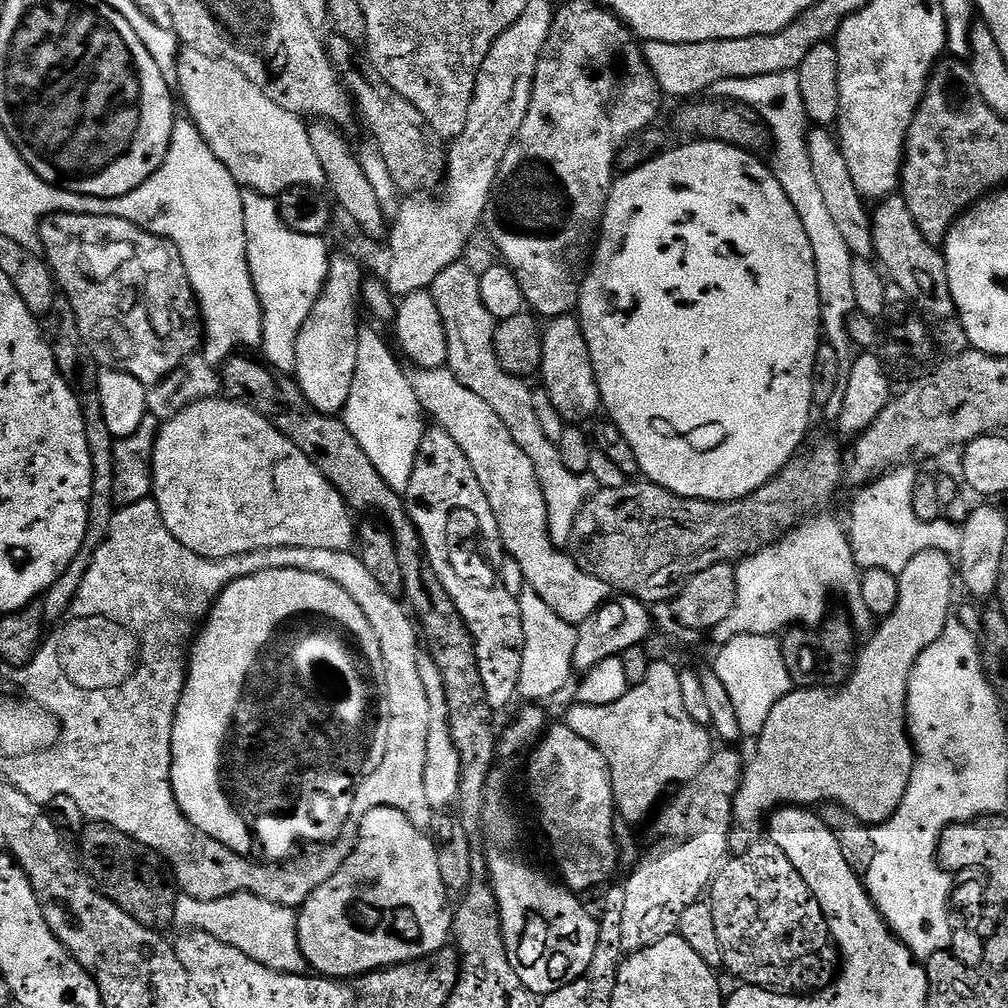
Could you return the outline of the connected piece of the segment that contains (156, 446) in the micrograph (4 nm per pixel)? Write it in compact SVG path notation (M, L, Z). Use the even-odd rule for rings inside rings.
M231 398L199 400L186 406L186 410L174 414L174 418L163 421L159 427L152 446L151 499L156 501L166 530L170 530L170 534L174 534L174 538L178 538L178 542L182 542L182 546L186 546L186 550L190 550L202 558L217 560L218 558L230 558L234 554L246 554L254 550L281 548L282 546L310 546L310 550L346 552L357 543L358 528L355 523L352 525L353 513L345 504L340 491L320 473L318 466L314 466L314 462L310 462L310 458L306 458L306 454L302 454L302 450L298 450L298 446L294 446L294 442L290 442L290 438L286 438L268 421L268 417L260 412L255 412L248 404L241 404L239 400Z

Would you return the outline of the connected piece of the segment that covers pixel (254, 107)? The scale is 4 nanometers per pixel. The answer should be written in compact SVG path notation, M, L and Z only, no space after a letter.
M188 48L176 57L175 76L180 83L179 99L180 96L184 99L184 108L188 111L185 112L187 119L195 124L206 146L214 150L214 158L218 158L218 162L230 170L241 189L276 198L287 188L320 190L325 187L322 162L318 162L318 154L314 154L314 146L310 146L309 125L290 110L282 110L278 102L266 98L266 94L262 94L262 90L258 90L258 86L254 86L246 74L225 60L215 60Z

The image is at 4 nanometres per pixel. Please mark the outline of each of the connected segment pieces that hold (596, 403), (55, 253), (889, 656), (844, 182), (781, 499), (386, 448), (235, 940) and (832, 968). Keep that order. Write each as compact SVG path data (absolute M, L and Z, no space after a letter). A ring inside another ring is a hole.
M575 315L553 316L543 325L540 341L542 342L542 362L538 373L544 379L542 390L554 402L554 410L569 425L580 426L597 411L601 411L600 391L590 362L590 350L586 346L584 331Z
M59 212L53 216L46 217L40 223L40 248L48 267L52 269L52 275L58 285L59 291L62 293L63 299L65 296L68 299L69 306L72 307L72 316L76 319L77 329L75 328L75 331L82 341L83 347L87 349L90 356L90 351L92 351L92 356L101 364L99 366L101 369L113 372L125 372L134 378L138 378L138 382L142 382L145 386L151 386L167 377L178 365L185 363L195 353L193 351L195 349L197 351L201 347L204 340L203 321L195 295L188 300L188 328L184 328L184 332L180 332L180 300L184 300L184 288L192 288L192 283L188 280L188 275L186 274L184 263L178 254L178 250L169 240L164 240L161 236L155 236L152 232L146 232L143 228L138 227L138 225L131 224L130 221L123 220L122 218Z
M922 550L922 554L914 554L910 562L906 562L904 569L898 573L900 585L898 586L898 606L889 616L883 617L879 621L880 629L873 634L868 640L868 645L859 649L858 655L852 665L852 671L847 680L839 685L835 690L828 686L813 686L811 688L796 688L786 693L770 710L770 718L766 718L766 726L762 734L755 741L756 753L753 754L752 760L747 761L743 776L740 777L740 789L732 803L732 823L736 829L734 832L735 839L741 840L741 845L748 846L753 843L752 836L761 835L762 829L766 824L766 817L775 812L781 806L819 806L826 804L840 804L846 810L850 810L862 823L875 826L884 824L898 810L902 798L909 788L908 783L912 777L912 767L916 762L916 756L912 747L912 736L908 730L908 721L910 719L910 709L908 707L908 683L910 674L914 670L914 662L937 638L942 634L944 627L948 625L950 617L954 612L954 601L952 602L952 580L954 584L954 560L953 557L947 556L944 552L938 550Z
M822 126L813 127L809 131L807 153L810 154L810 166L813 167L813 175L825 200L825 207L828 208L830 218L838 226L846 246L853 257L868 258L873 255L872 217L858 186L854 186L854 178L850 178L850 166L846 166L846 158L842 154L839 141L829 132L829 129Z
M824 440L812 449L801 451L770 482L749 496L737 500L691 500L673 496L656 484L625 482L617 488L600 488L571 517L572 533L568 536L567 551L586 574L608 584L613 593L633 596L645 605L671 601L674 590L694 574L715 564L739 562L775 544L791 532L809 514L819 513L836 496L844 480L844 452L832 440Z
M368 338L361 339L358 362L355 363L354 382L342 413L344 424L354 434L358 446L366 450L374 470L391 488L403 490L410 482L416 455L426 431L424 411L418 402L409 375L400 368L393 352L375 350Z
M239 892L221 900L196 900L183 894L176 897L175 923L181 924L181 929L210 934L279 972L305 971L304 955L298 942L297 919L293 909L266 902L266 898L251 896L248 892Z
M771 842L759 843L740 850L744 852L736 857L733 855L717 871L710 885L714 930L718 930L718 942L722 942L724 968L748 986L779 990L785 994L811 994L831 984L837 975L837 949L828 935L828 923L822 906L816 904L811 894L800 896L799 892L805 889L806 884L792 869L790 858L786 858L786 854L782 854L782 850Z

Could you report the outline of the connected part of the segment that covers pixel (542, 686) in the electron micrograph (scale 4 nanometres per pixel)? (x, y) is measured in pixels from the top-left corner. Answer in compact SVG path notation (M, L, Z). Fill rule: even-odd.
M525 587L524 593L519 593L518 599L521 608L522 630L524 631L524 648L521 650L521 673L518 674L517 690L519 699L524 702L544 702L551 696L556 696L568 684L568 679L574 676L572 658L576 645L576 628L567 624L546 602L542 602L540 595L533 588Z

